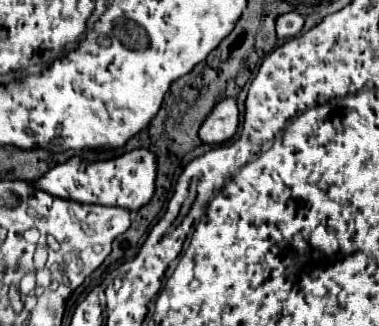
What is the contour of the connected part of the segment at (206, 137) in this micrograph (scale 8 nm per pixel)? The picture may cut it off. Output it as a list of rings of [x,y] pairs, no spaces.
[[[233,98],[221,100],[201,124],[199,138],[203,144],[227,142],[237,132],[237,124],[239,124],[239,110],[235,100]]]

